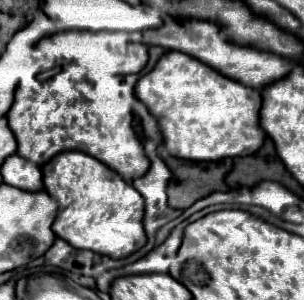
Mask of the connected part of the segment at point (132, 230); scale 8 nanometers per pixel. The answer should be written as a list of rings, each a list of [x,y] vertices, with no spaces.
[[[62,152],[62,154],[54,156],[54,160],[50,160],[50,164],[46,164],[42,168],[42,174],[44,174],[46,192],[50,196],[54,196],[54,200],[60,206],[58,220],[54,222],[54,232],[58,238],[66,238],[76,248],[94,250],[102,256],[106,254],[116,260],[134,254],[136,250],[140,250],[146,244],[146,232],[144,232],[144,224],[142,224],[144,200],[142,200],[142,196],[138,196],[134,186],[128,184],[126,180],[122,180],[122,176],[118,176],[114,170],[110,170],[102,162],[98,162],[92,156],[86,156],[82,152]]]

